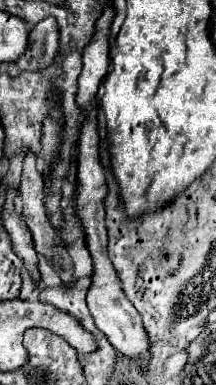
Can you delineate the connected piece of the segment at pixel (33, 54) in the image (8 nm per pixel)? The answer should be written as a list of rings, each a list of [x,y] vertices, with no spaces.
[[[55,18],[41,20],[29,34],[29,48],[25,56],[19,58],[19,74],[25,70],[43,70],[47,68],[59,52],[59,28]]]

